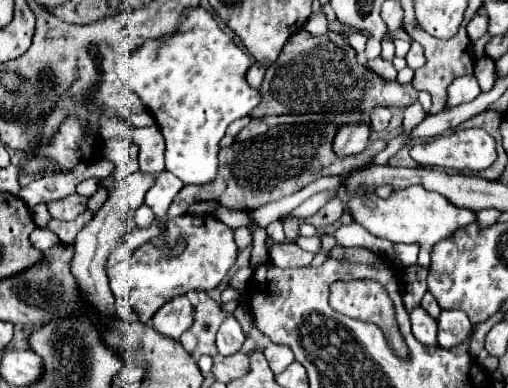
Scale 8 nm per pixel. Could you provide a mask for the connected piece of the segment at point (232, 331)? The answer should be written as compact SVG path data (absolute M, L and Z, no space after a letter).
M227 316L225 322L221 324L219 332L217 332L217 350L221 356L233 356L237 352L241 352L245 342L243 330L239 326L239 322L233 316Z

